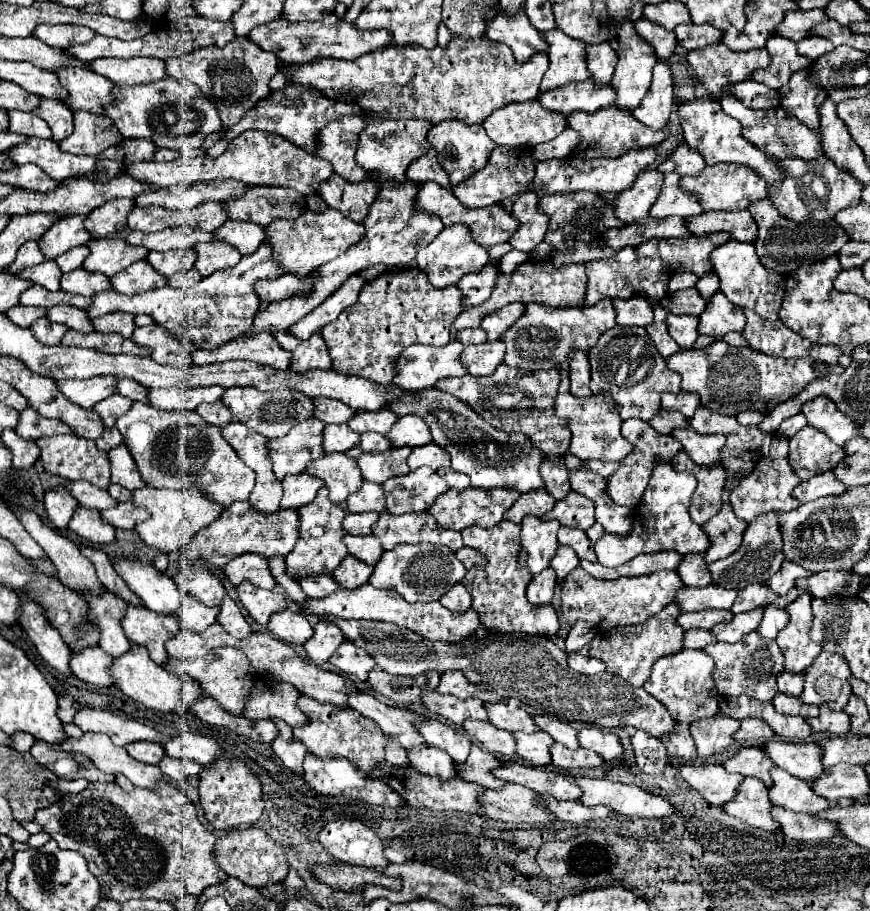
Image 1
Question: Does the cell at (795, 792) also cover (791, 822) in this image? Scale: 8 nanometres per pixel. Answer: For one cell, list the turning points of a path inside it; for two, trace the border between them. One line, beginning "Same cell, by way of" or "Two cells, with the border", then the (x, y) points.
Two cells, with the border (775, 806), (784, 809), (789, 809), (793, 812), (802, 812), (809, 813), (812, 815), (819, 815)

